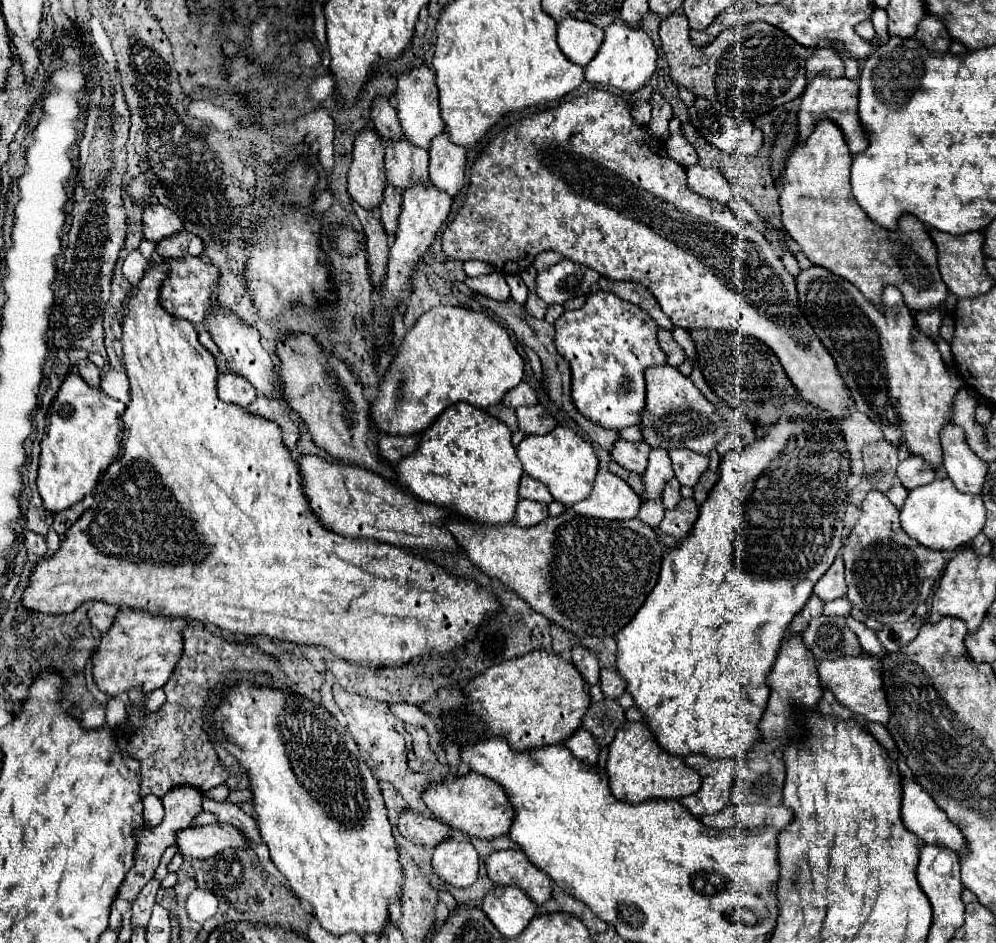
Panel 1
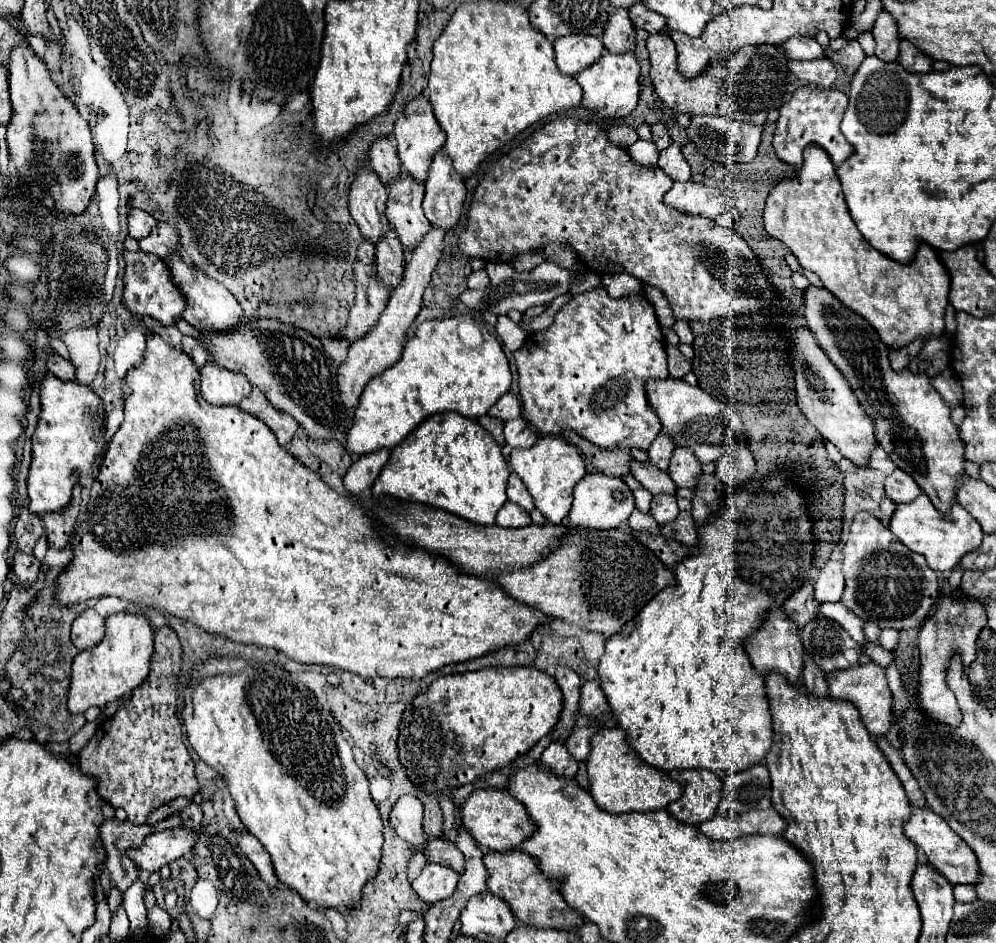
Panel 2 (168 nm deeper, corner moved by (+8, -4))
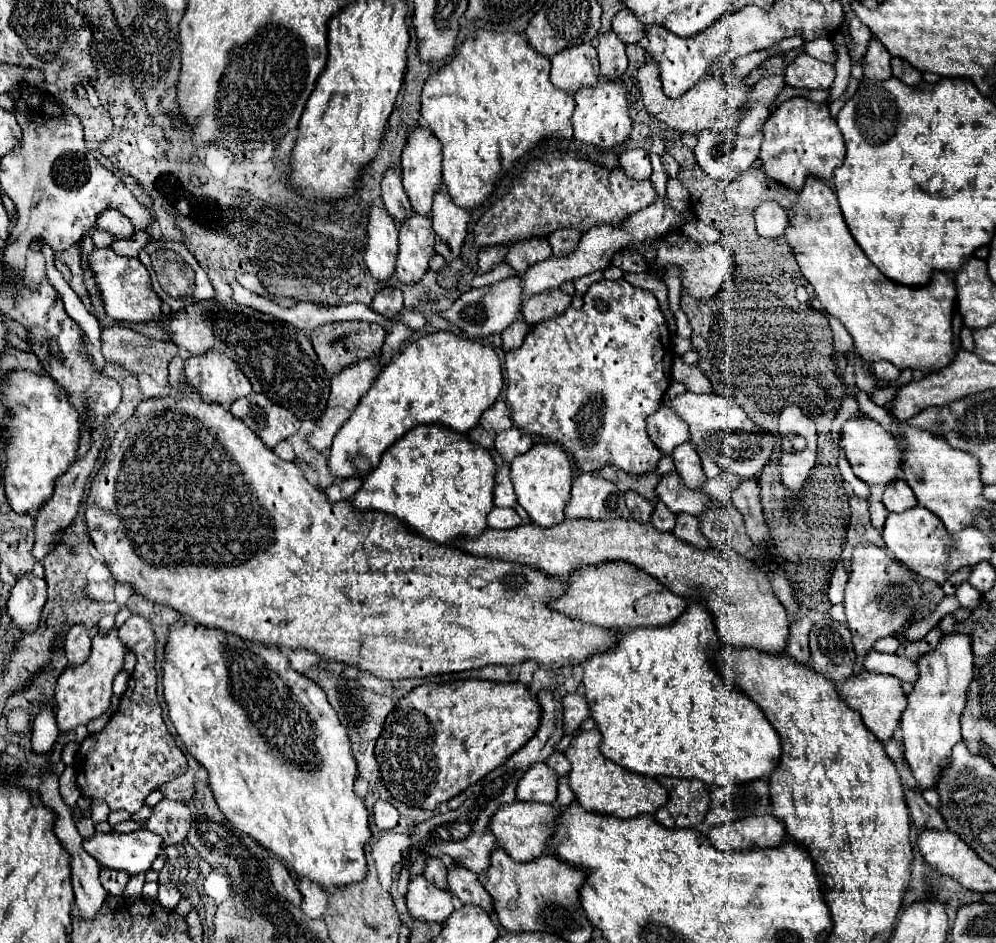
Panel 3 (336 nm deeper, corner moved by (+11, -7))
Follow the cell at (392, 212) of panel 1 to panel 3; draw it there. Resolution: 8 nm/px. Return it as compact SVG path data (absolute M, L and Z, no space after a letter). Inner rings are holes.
M381 287L377 295L373 297L371 309L385 315L385 317L395 317L403 309L403 295L401 289L397 287Z

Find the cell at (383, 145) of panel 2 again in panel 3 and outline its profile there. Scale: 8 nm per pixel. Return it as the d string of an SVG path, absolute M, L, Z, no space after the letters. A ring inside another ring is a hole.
M387 169L381 181L381 199L383 205L387 207L387 211L391 213L391 217L395 217L395 221L403 221L403 217L407 217L407 209L411 209L409 199L403 191L401 185L401 175L397 169Z

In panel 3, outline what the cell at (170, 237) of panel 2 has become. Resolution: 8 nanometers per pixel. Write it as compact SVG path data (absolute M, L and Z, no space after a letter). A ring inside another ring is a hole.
M137 231L131 239L117 239L111 249L119 255L127 255L127 257L137 257L141 253L141 249L149 243L149 233L147 231Z

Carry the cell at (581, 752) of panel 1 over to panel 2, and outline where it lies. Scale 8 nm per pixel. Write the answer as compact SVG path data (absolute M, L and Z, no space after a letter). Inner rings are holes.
M550 742L550 746L540 756L540 764L548 772L556 776L564 776L564 778L574 778L578 770L578 762L570 758L570 754L566 752L566 746L560 742Z

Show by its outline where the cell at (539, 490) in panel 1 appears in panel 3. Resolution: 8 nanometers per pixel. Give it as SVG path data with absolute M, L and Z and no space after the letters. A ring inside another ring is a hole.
M505 463L503 467L499 467L497 477L495 477L495 505L513 507L515 503L517 503L517 495L511 485L511 479L509 479L509 465Z

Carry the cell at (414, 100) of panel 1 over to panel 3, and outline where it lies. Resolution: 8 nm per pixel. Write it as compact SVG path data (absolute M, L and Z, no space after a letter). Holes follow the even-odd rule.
M417 125L409 137L407 143L403 147L403 155L401 155L401 177L403 177L403 187L405 193L411 201L411 207L417 213L429 213L431 211L431 197L435 193L435 189L439 189L439 185L443 183L441 177L441 141L437 141L431 133L431 129Z

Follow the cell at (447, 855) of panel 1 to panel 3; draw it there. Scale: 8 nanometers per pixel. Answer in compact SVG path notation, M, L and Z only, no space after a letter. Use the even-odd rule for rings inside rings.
M417 875L409 883L407 891L409 913L427 923L441 923L453 913L451 893L427 881L423 875Z

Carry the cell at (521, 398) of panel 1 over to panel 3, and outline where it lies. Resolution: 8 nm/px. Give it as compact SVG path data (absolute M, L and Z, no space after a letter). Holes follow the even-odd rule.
M503 399L495 401L495 405L491 405L479 419L479 423L485 429L493 429L493 431L503 431L503 429L511 429L513 421L511 421L511 411L507 407L507 403Z

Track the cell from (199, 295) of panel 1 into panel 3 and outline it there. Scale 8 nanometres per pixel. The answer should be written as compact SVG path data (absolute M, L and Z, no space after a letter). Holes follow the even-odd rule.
M107 247L107 249L95 249L93 255L89 257L89 265L95 271L97 285L105 301L105 311L111 319L121 321L121 323L159 321L163 299L157 297L157 293L153 291L151 277L139 259L121 257L113 249Z

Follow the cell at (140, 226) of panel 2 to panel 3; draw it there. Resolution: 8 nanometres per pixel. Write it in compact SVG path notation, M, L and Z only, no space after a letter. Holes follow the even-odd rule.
M107 209L107 213L101 213L97 221L97 229L111 231L117 239L129 239L135 233L133 223L117 209Z

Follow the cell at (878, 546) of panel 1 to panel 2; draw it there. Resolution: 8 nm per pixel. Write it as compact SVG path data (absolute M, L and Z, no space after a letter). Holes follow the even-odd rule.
M858 512L850 526L842 568L846 574L842 604L862 620L876 622L880 628L918 628L938 600L936 572L930 570L922 556L906 550L890 528L868 512Z

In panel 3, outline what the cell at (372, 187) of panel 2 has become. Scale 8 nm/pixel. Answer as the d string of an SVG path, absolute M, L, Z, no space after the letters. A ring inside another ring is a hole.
M371 205L367 217L367 245L365 265L379 281L387 281L395 269L397 257L397 227L393 217L381 207Z

